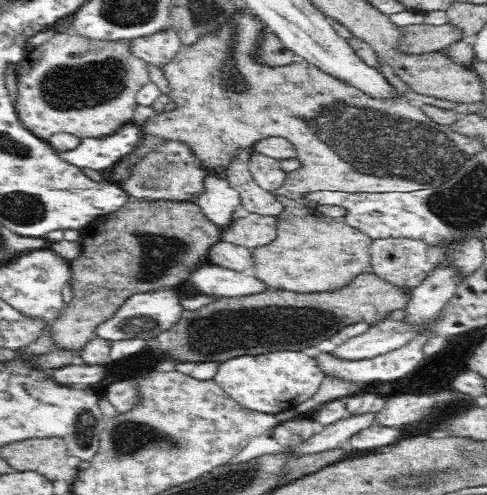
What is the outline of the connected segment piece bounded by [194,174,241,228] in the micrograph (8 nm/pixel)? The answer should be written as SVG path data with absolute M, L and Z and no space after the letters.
M210 174L209 178L206 179L206 191L194 203L210 222L222 228L233 220L236 208L241 205L241 199L239 192L233 190L225 179Z

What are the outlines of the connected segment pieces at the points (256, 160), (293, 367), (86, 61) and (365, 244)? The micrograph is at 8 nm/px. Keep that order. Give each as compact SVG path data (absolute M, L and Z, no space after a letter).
M252 152L248 166L252 179L265 192L276 191L286 181L287 174L281 168L279 161L260 152Z
M274 351L260 355L237 356L219 363L213 381L240 406L251 411L273 414L294 410L314 396L326 374L317 358L302 351Z
M56 33L38 48L32 49L15 69L16 89L14 108L18 120L34 136L49 142L52 136L66 133L77 139L102 139L116 134L125 124L131 122L138 105L138 91L150 83L147 63L128 51L127 41L94 41Z
M276 195L276 200L284 210L276 216L275 240L250 251L249 273L260 283L270 289L306 294L342 288L354 276L369 272L372 240L350 227L344 217L326 217L307 202L284 195Z

